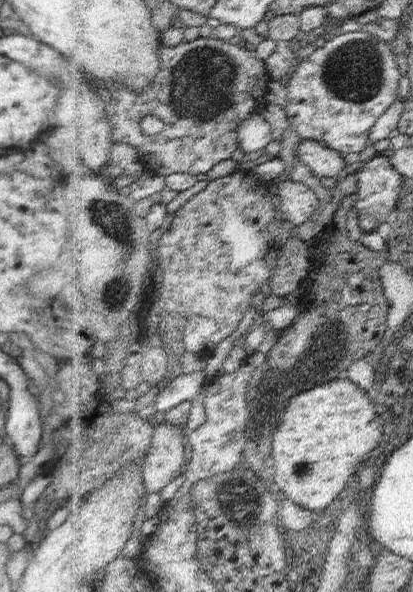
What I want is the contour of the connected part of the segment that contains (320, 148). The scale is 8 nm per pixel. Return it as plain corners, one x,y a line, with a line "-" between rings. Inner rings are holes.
301,140
298,147
298,158
310,166
316,177
340,177
346,169
346,156
334,149
327,142
317,140

